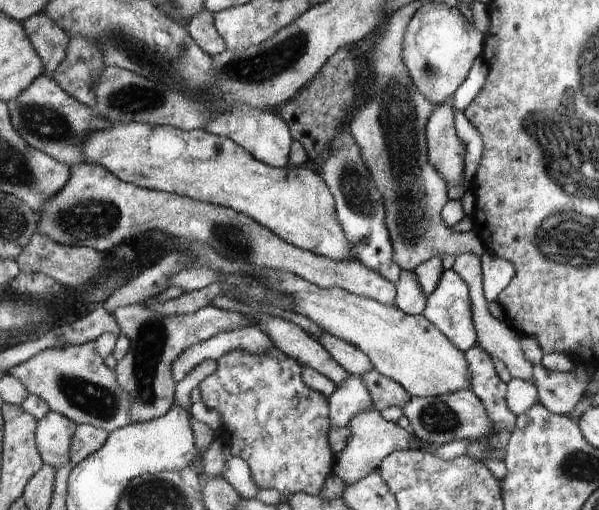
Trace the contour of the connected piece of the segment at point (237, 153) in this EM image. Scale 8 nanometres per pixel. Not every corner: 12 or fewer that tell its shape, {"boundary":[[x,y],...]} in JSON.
{"boundary":[[135,122],[85,141],[120,181],[234,209],[356,259],[312,167]]}

